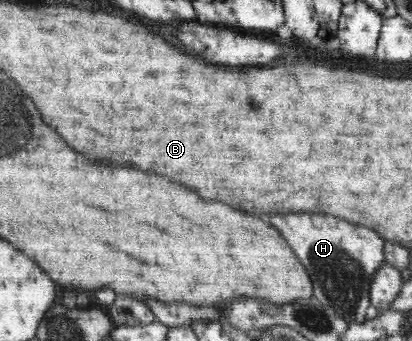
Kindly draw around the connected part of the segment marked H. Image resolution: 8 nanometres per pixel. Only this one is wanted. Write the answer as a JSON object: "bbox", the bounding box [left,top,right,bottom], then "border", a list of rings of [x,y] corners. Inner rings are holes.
{"bbox":[270,213,386,324],"border":[[[280,213],[270,217],[270,221],[276,229],[280,229],[280,233],[284,233],[288,245],[292,245],[294,254],[311,278],[313,295],[320,303],[349,324],[364,323],[371,304],[369,289],[372,276],[380,265],[386,263],[384,239],[362,225],[352,225],[348,221],[340,221],[338,217],[324,217],[318,213]]]}

